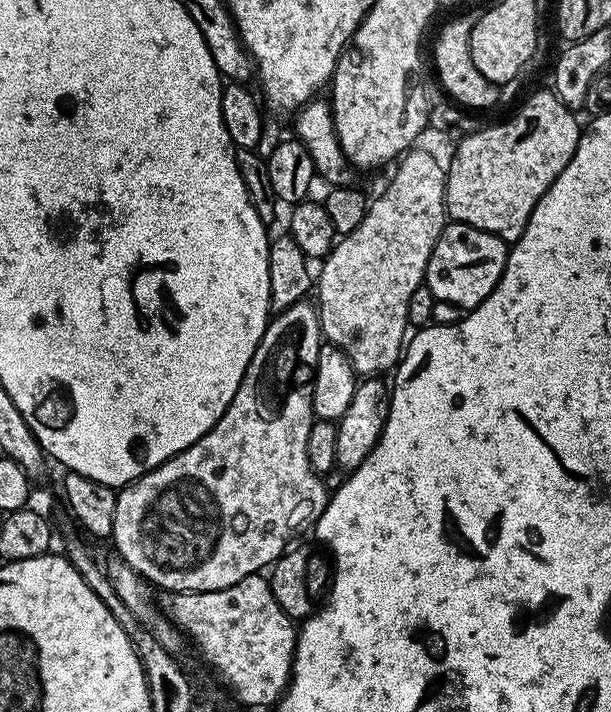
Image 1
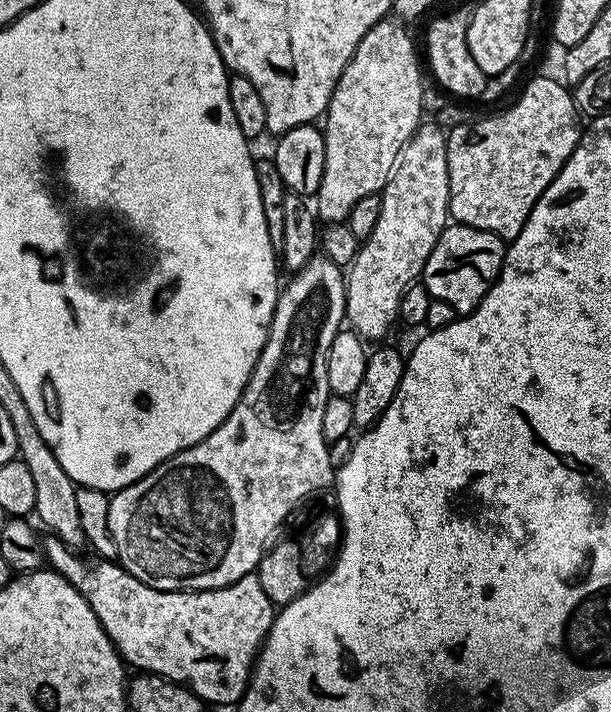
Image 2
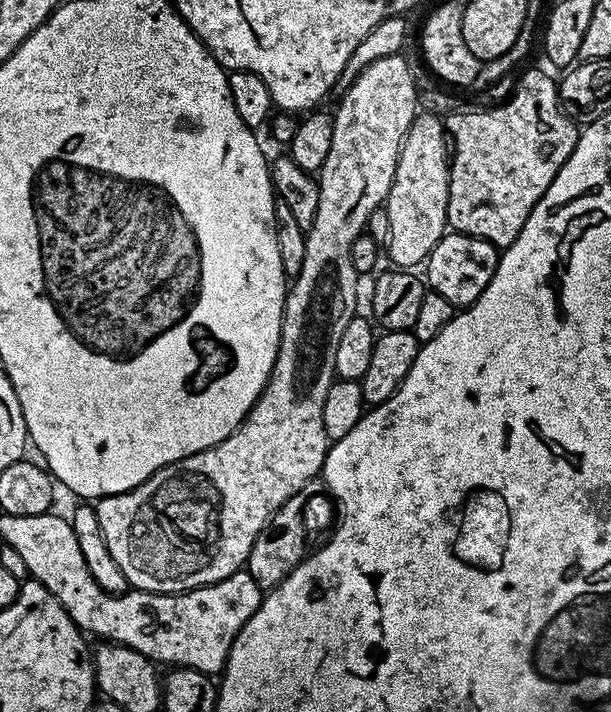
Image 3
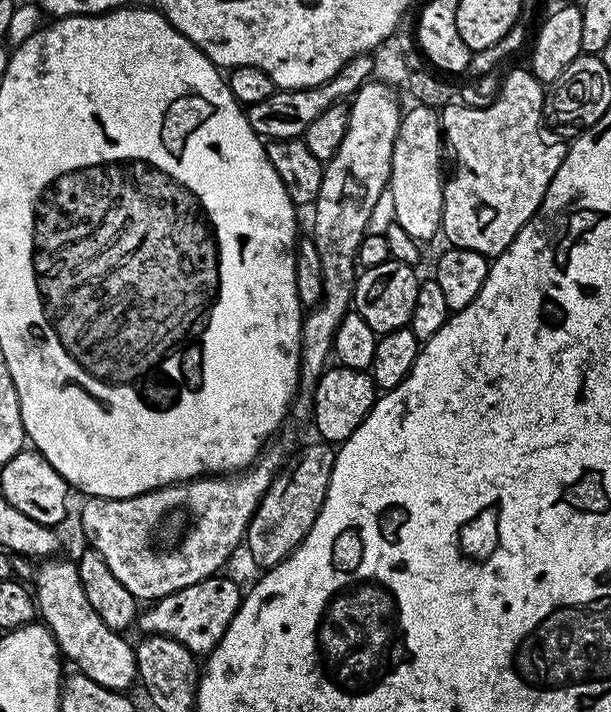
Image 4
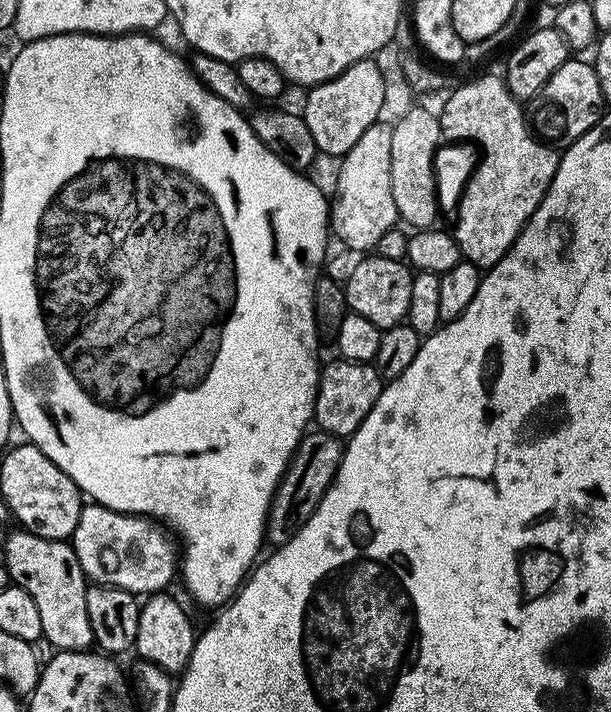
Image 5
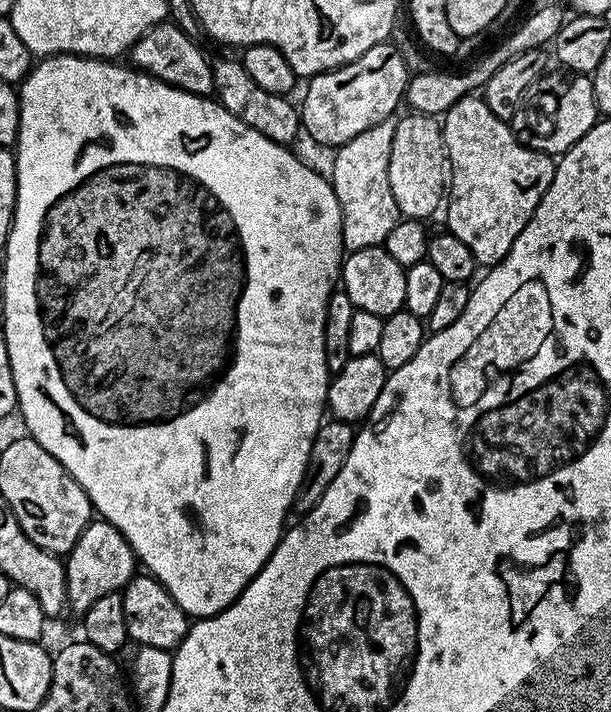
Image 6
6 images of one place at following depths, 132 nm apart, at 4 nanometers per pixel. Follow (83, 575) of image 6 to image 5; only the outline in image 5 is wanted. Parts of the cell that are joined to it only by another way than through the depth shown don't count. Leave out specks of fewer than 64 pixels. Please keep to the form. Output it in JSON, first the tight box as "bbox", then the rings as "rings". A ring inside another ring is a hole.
{"bbox":[70,502,178,594],"rings":[[[88,502],[81,507],[78,526],[70,543],[78,554],[78,562],[85,576],[93,585],[105,584],[133,594],[160,594],[167,589],[164,587],[171,582],[172,575],[178,572],[177,541],[157,521],[147,516],[133,516],[131,512],[115,512],[104,504]]]}

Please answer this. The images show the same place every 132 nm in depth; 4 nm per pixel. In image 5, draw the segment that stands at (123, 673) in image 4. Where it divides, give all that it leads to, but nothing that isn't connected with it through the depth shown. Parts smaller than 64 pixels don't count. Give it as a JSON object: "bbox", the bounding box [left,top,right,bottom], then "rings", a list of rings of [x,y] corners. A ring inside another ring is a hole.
{"bbox":[3,530,93,652],"rings":[[[15,530],[4,540],[3,568],[15,587],[26,590],[38,605],[43,639],[62,652],[83,652],[93,647],[90,617],[86,615],[86,594],[90,581],[78,562],[78,554],[68,540],[42,538],[33,532]]]}

